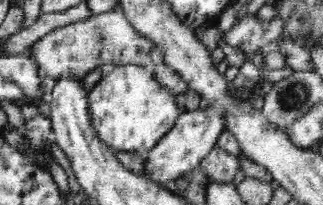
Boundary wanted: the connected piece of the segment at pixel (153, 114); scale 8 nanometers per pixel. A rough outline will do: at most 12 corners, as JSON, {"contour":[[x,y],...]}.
{"contour":[[153,67],[108,68],[87,99],[113,151],[147,153],[179,117]]}

